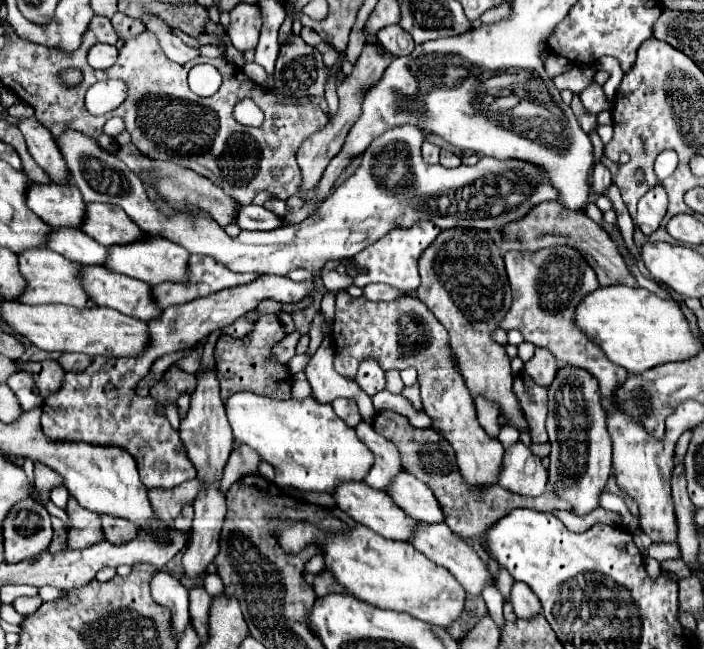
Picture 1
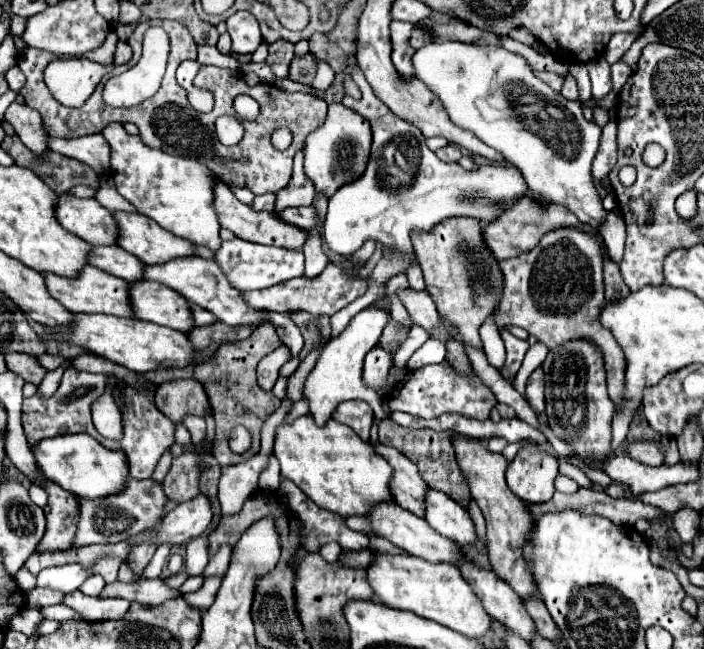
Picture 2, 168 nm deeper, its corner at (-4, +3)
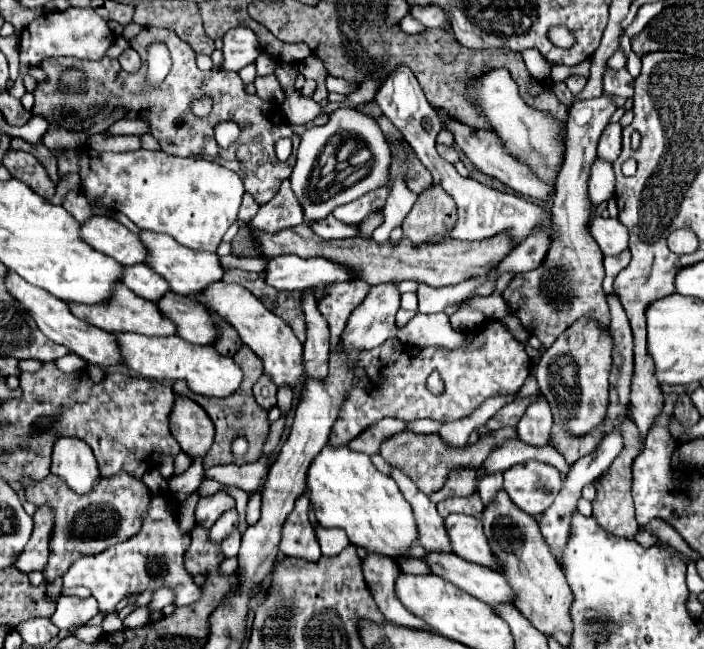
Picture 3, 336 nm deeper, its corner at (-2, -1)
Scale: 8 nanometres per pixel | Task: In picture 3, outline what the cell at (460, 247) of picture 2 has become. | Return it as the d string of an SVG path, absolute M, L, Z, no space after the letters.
M432 184L418 196L410 214L402 222L402 230L412 242L426 242L434 234L450 232L454 222L454 200L442 190L442 186Z

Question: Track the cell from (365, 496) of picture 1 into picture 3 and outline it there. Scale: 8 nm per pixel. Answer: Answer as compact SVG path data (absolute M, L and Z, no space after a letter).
M428 554L426 564L434 574L456 584L458 588L466 590L492 608L496 608L498 604L514 604L514 590L510 588L506 578L494 570L466 562L456 554Z

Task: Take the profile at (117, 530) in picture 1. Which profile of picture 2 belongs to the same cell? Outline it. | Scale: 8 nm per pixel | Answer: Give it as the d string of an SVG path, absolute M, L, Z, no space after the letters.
M128 480L124 492L100 498L100 500L80 500L80 524L74 546L90 546L90 544L118 544L128 540L130 536L156 526L162 520L164 506L168 496L164 494L162 484L154 480Z

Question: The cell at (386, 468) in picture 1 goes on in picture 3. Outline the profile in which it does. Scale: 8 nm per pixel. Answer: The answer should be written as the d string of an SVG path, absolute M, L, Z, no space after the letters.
M392 470L392 478L396 480L402 496L412 506L416 524L418 524L418 544L428 552L454 552L450 546L448 532L444 528L444 518L438 514L436 506L430 502L426 494L422 494L410 478L402 470Z

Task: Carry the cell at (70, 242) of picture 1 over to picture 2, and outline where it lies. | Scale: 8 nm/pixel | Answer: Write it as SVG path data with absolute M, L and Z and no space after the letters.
M92 246L92 254L88 254L88 264L106 270L112 276L118 276L126 282L142 280L144 264L134 256L122 250L120 246Z

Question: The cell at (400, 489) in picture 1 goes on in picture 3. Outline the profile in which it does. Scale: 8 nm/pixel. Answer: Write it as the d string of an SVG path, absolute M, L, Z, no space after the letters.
M450 514L444 522L452 548L460 558L474 562L478 566L486 566L494 572L502 572L502 562L494 556L482 532L482 520L478 516Z

